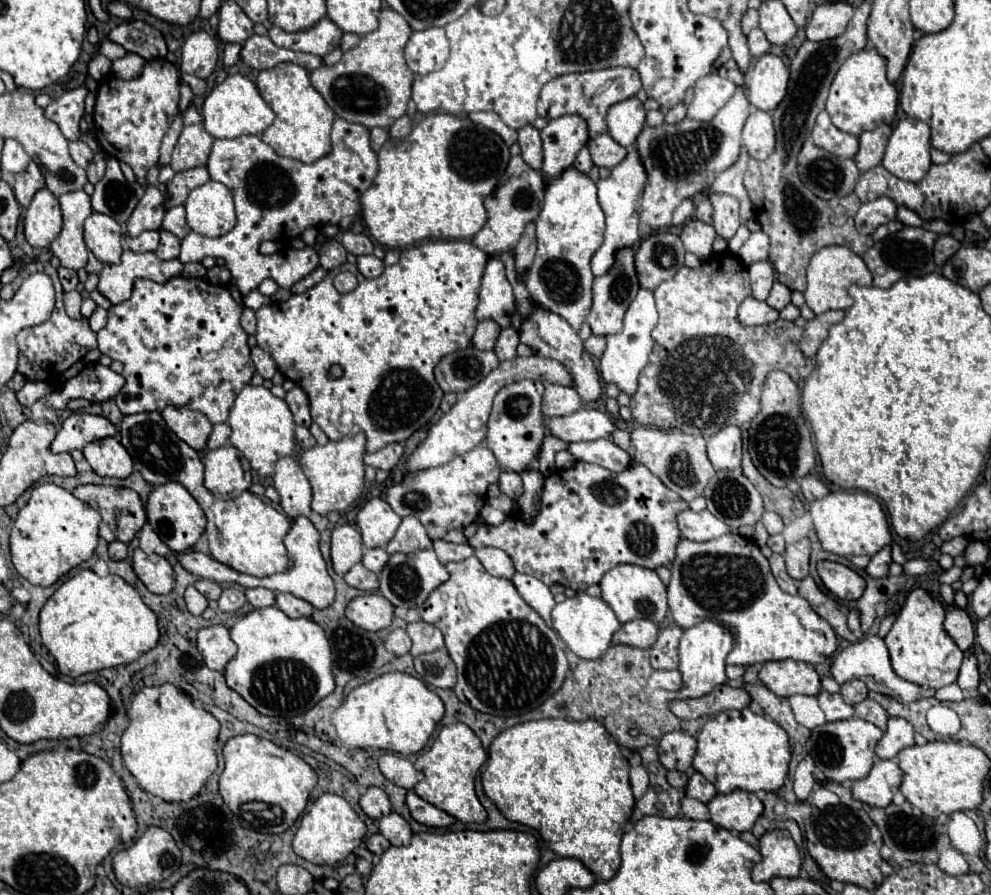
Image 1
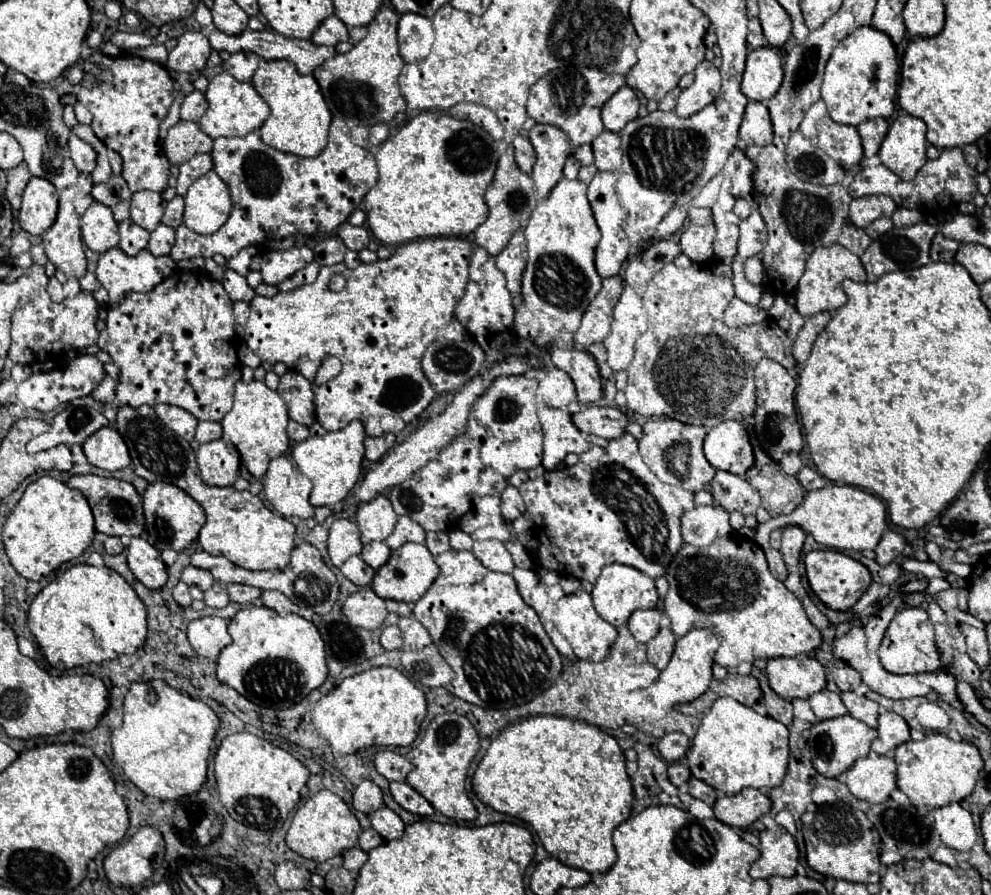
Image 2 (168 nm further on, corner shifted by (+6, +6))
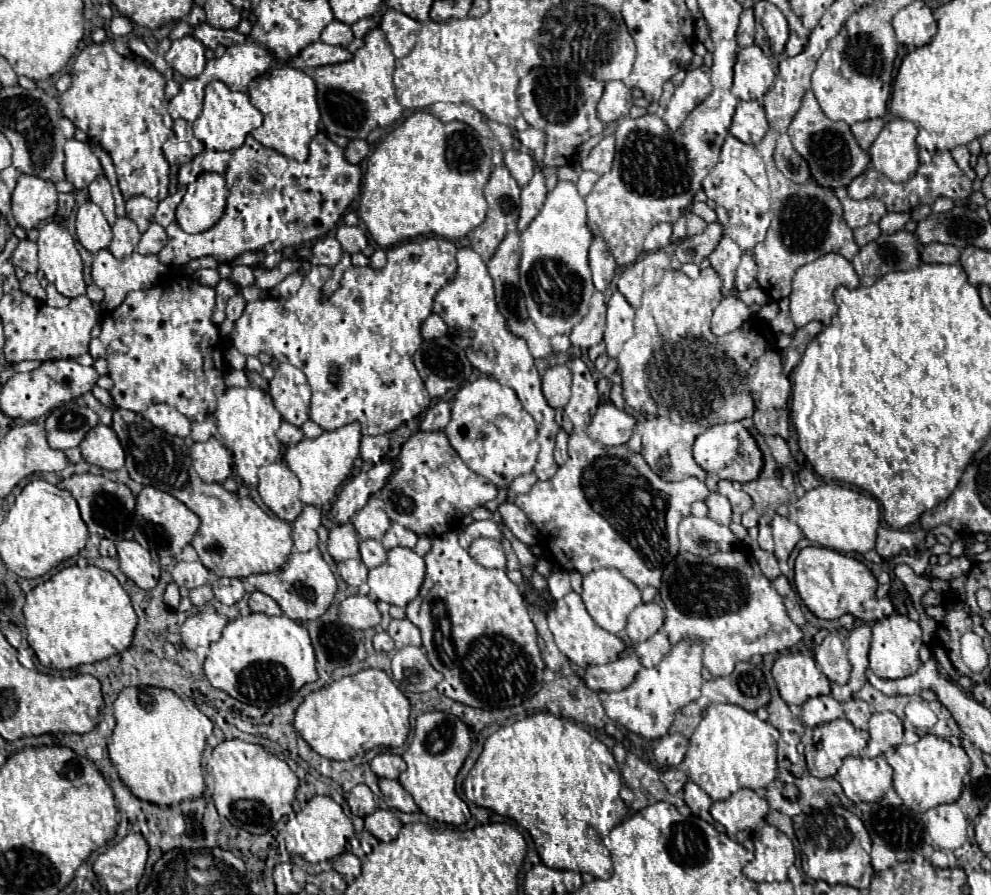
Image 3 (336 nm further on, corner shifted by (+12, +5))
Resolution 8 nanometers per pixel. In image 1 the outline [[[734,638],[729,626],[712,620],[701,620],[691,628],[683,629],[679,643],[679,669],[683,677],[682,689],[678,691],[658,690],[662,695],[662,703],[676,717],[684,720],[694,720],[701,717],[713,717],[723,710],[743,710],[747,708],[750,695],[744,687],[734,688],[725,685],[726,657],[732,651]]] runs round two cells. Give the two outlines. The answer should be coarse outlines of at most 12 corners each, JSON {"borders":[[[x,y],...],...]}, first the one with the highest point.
{"borders":[[[701,620],[679,643],[682,689],[662,703],[725,685],[729,626]],[[721,685],[704,696],[672,700],[665,706],[680,719],[713,717],[743,710],[744,687]]]}

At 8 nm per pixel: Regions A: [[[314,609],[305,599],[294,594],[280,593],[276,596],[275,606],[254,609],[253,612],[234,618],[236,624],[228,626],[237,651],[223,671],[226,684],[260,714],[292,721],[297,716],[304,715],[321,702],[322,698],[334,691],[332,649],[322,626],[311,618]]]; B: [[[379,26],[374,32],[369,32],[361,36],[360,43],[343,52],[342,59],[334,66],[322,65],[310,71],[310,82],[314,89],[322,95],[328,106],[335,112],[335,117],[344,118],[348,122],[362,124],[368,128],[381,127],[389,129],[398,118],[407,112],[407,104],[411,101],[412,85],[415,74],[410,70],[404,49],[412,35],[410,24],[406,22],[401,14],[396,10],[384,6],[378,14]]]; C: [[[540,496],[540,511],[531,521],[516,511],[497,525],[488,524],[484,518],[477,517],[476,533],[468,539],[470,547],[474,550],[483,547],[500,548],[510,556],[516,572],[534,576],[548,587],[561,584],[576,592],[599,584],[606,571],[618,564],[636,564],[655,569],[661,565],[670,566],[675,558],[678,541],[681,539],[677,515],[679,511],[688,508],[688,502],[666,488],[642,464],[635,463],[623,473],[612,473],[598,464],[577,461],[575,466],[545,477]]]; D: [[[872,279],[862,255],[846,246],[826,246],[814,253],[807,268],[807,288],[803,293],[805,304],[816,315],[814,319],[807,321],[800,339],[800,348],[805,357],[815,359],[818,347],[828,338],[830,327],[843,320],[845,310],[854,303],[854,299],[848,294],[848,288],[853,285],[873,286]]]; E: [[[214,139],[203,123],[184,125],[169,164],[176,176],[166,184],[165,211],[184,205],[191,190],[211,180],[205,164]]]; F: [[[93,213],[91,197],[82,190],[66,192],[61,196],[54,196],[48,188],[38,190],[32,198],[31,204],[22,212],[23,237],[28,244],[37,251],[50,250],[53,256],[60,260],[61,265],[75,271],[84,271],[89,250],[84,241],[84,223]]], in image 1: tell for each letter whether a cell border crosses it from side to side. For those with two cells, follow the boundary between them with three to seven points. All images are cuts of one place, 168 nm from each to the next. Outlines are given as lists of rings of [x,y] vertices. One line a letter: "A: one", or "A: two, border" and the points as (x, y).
A: two, border (275, 606), (277, 605), (290, 617), (303, 616), (310, 618)
B: one
C: one
D: two, border (844, 310), (830, 309), (816, 315)
E: two, border (204, 166), (197, 165), (176, 173)
F: two, border (58, 197), (57, 201), (62, 218), (61, 230), (49, 244), (49, 248)

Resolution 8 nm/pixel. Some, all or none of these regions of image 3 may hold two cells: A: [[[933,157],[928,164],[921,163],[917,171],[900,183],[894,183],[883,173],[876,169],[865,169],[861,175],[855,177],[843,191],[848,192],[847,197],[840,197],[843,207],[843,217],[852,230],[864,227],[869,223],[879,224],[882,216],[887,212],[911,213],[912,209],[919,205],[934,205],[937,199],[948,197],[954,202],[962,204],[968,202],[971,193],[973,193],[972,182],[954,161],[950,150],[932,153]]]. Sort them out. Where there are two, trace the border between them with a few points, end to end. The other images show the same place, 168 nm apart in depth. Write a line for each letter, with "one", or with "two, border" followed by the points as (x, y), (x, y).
A: two, border (847, 197), (850, 196), (855, 199), (875, 197), (883, 203), (887, 211)

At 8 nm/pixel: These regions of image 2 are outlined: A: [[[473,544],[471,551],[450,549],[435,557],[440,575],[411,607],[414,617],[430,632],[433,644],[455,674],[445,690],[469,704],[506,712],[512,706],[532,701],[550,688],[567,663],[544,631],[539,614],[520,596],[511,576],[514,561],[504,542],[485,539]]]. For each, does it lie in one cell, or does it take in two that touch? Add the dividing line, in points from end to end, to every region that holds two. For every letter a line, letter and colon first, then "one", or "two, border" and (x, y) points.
A: two, border (471, 550), (471, 553), (489, 569), (510, 573)

